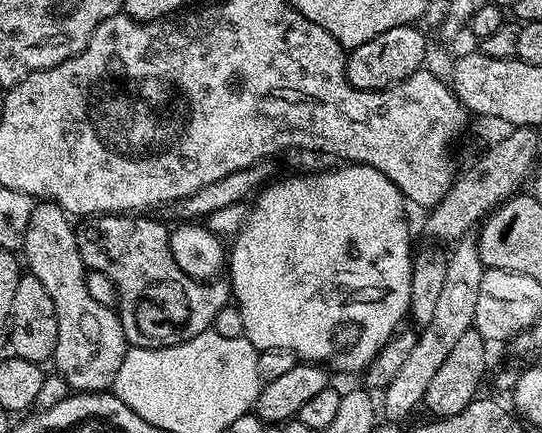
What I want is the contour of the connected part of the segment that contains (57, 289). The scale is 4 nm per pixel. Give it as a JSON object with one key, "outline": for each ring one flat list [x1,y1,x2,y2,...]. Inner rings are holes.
{"outline":[[49,201,35,202,20,251,24,256,25,270,34,275,44,289,48,289,48,297,52,297,52,305,56,309,58,332,53,370,61,375,71,392,110,391,116,373,120,373,120,361,124,361,128,344,117,310,100,305,100,301,88,293,88,268,80,257,75,224,70,223,73,223,71,216,60,209,60,205]]}

